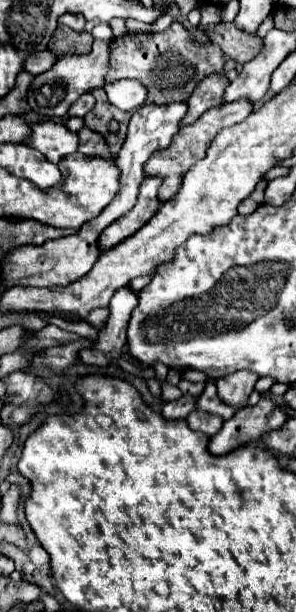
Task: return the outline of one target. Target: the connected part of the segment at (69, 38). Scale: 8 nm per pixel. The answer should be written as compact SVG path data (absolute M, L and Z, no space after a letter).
M58 26L56 32L52 34L52 40L48 42L48 48L62 56L62 54L78 54L78 52L88 52L90 46L92 46L92 36L88 32L82 32L82 34L76 34L74 30L70 30L68 26Z

